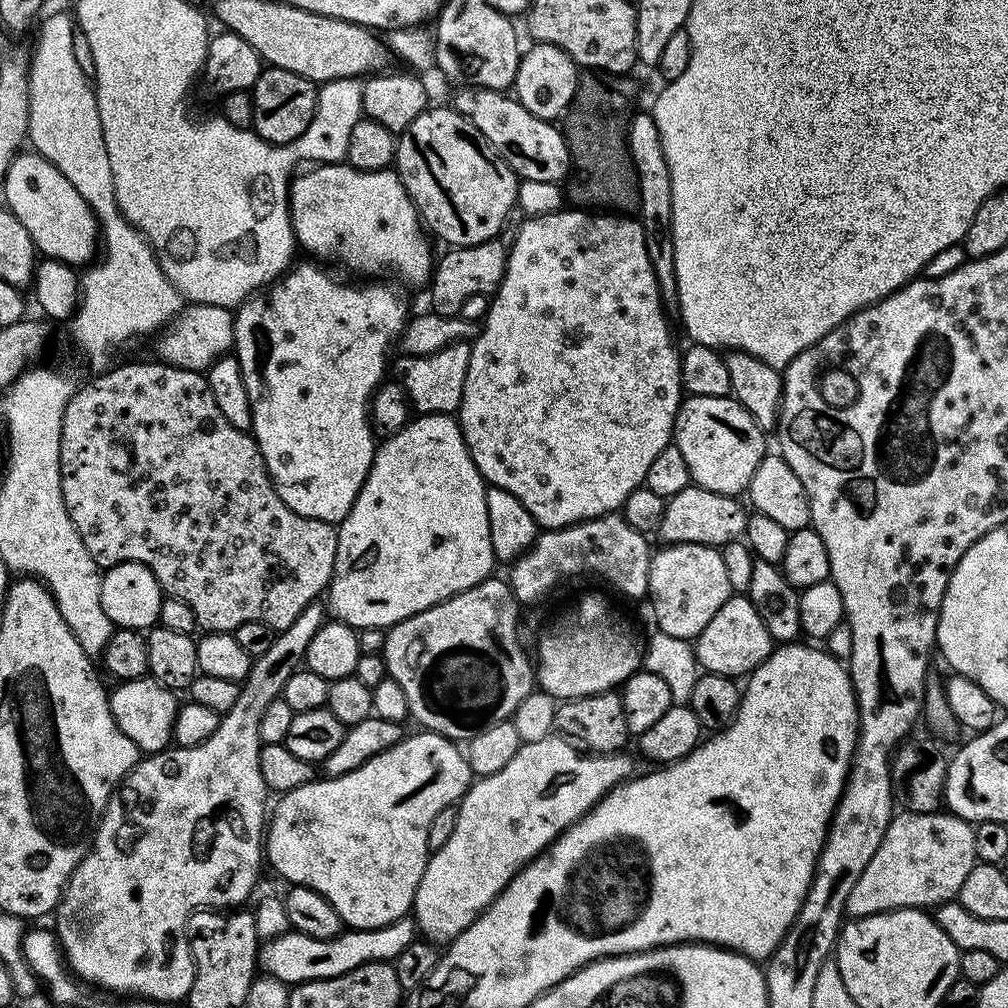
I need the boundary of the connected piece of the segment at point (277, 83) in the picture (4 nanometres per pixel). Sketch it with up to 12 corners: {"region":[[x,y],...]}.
{"region":[[265,67],[251,131],[289,144],[316,113],[315,80]]}

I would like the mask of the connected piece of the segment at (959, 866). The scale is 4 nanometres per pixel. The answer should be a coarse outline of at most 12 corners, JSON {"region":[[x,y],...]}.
{"region":[[893,815],[849,917],[955,901],[977,864],[973,825]]}

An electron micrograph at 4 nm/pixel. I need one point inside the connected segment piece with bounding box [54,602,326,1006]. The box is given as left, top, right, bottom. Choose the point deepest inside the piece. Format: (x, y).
(183, 832)

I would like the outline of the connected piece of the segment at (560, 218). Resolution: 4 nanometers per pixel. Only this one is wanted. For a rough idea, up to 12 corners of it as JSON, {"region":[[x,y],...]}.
{"region":[[529,216],[460,433],[544,530],[619,513],[682,403],[639,219]]}

